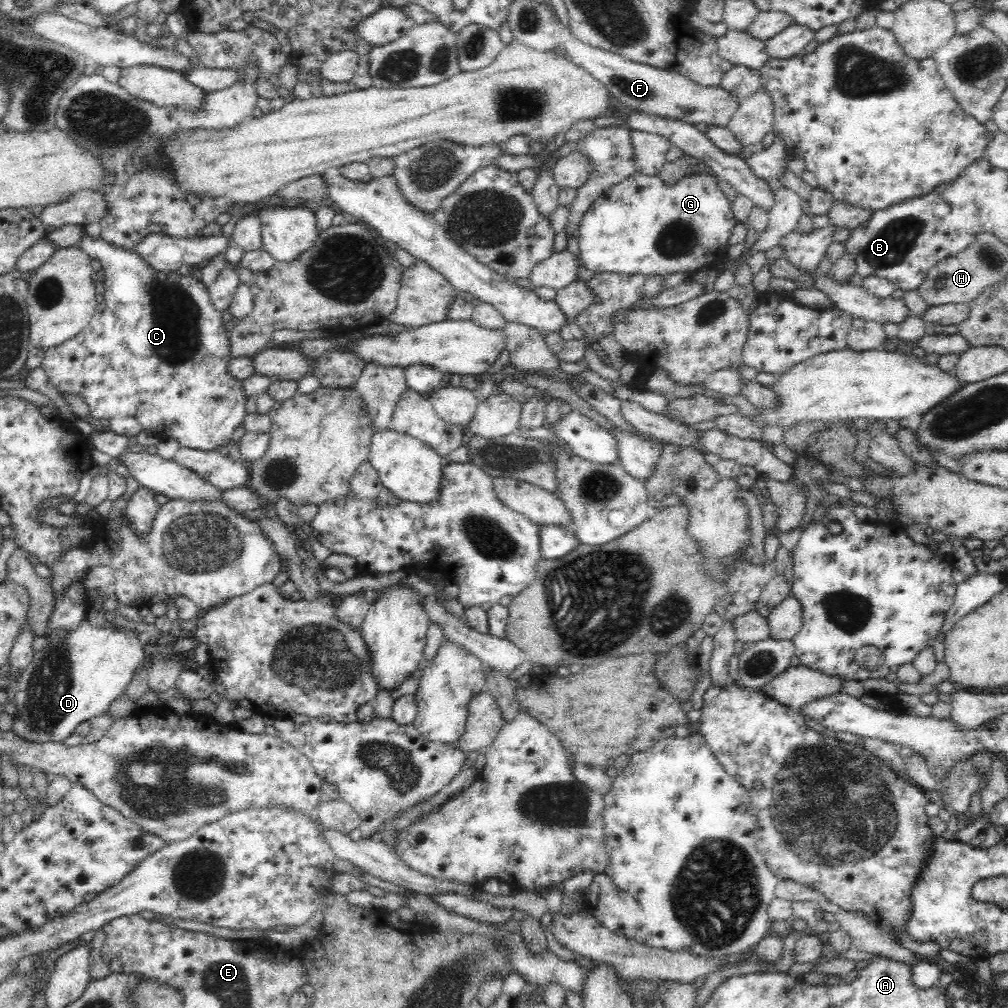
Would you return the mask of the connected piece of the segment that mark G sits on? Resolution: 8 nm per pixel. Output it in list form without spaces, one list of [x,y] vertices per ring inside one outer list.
[[[631,130],[632,159],[634,159],[635,174],[626,178],[620,184],[612,186],[599,196],[582,217],[577,228],[577,240],[580,246],[579,261],[583,267],[596,273],[618,274],[680,274],[687,276],[702,268],[717,268],[726,258],[732,228],[738,220],[730,208],[730,202],[722,193],[719,180],[711,174],[702,176],[686,176],[673,186],[661,182],[659,174],[667,163],[667,154],[672,143],[665,137],[655,133]]]

